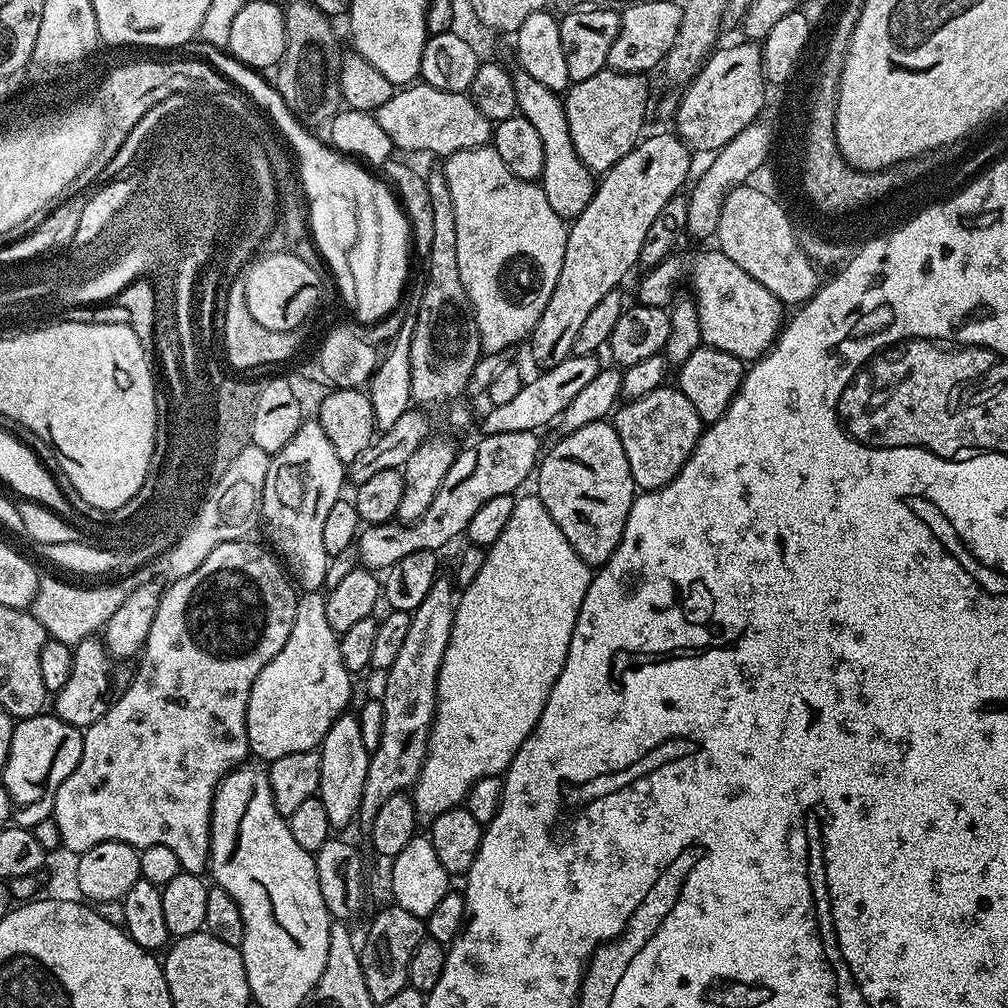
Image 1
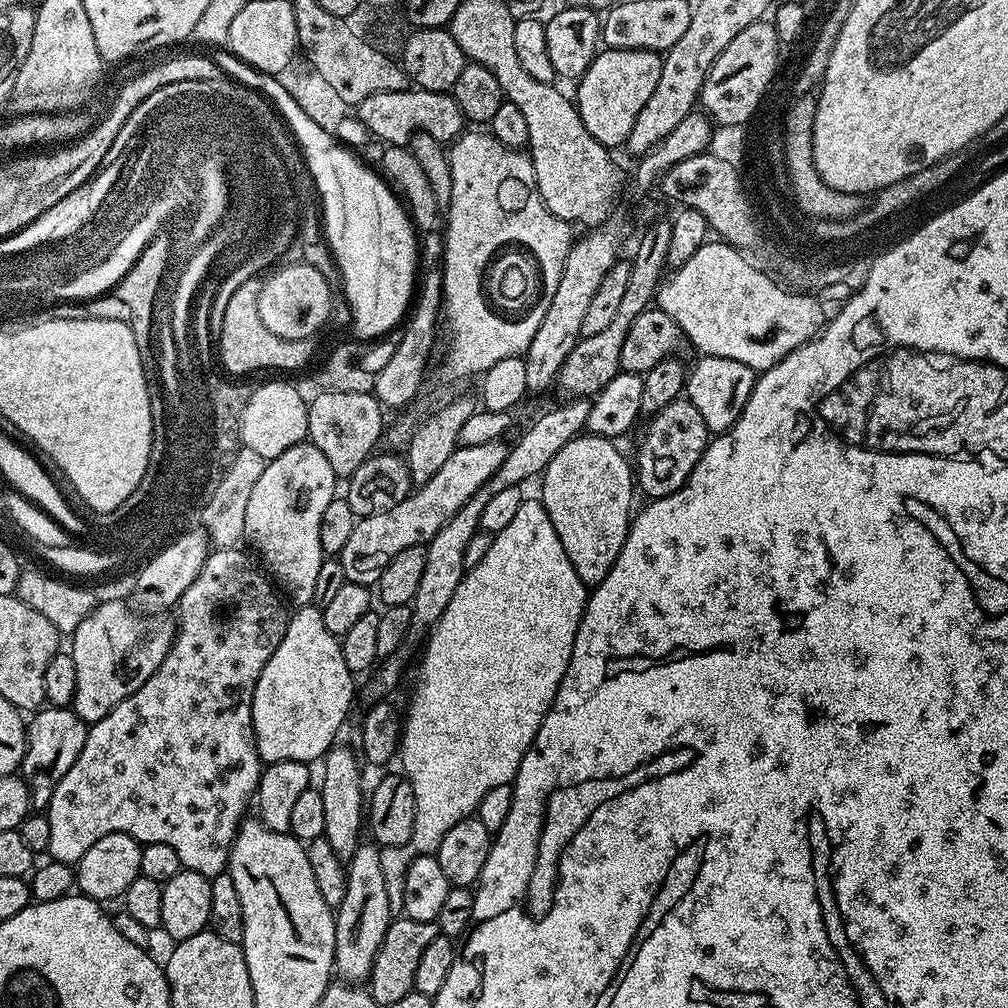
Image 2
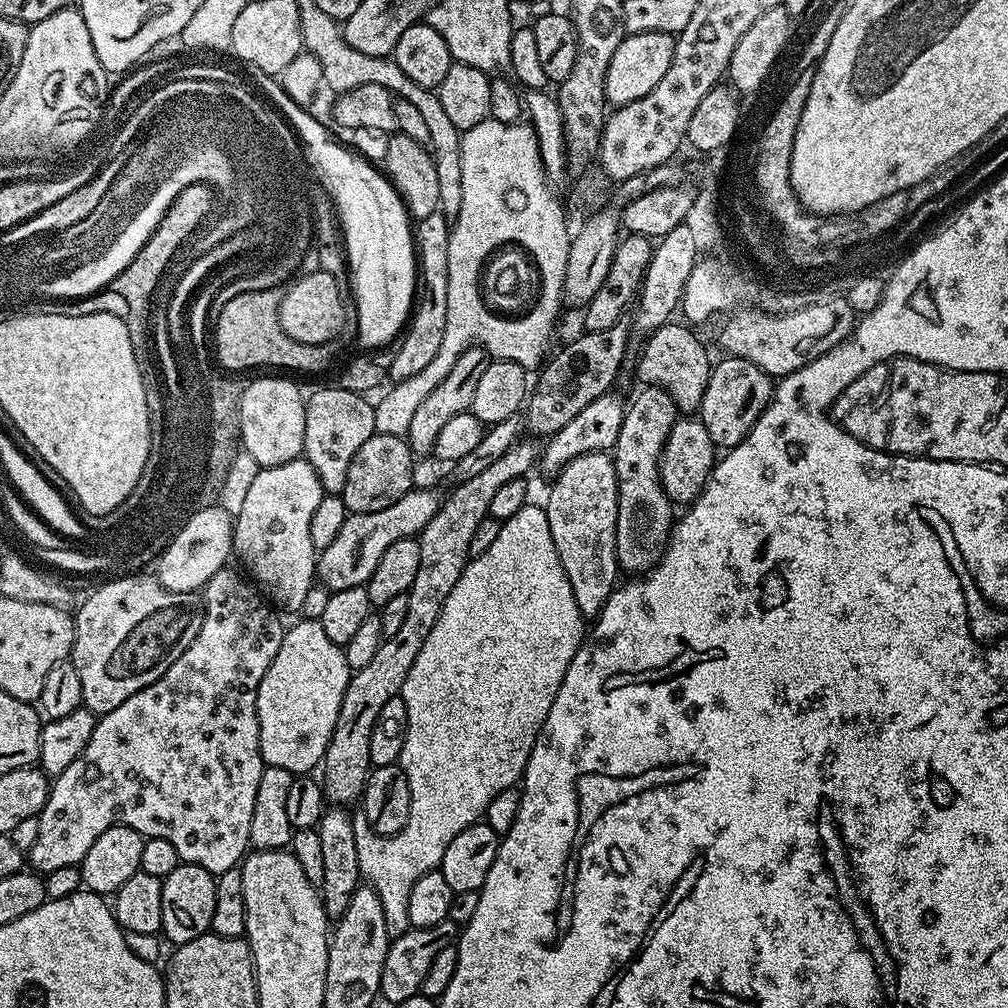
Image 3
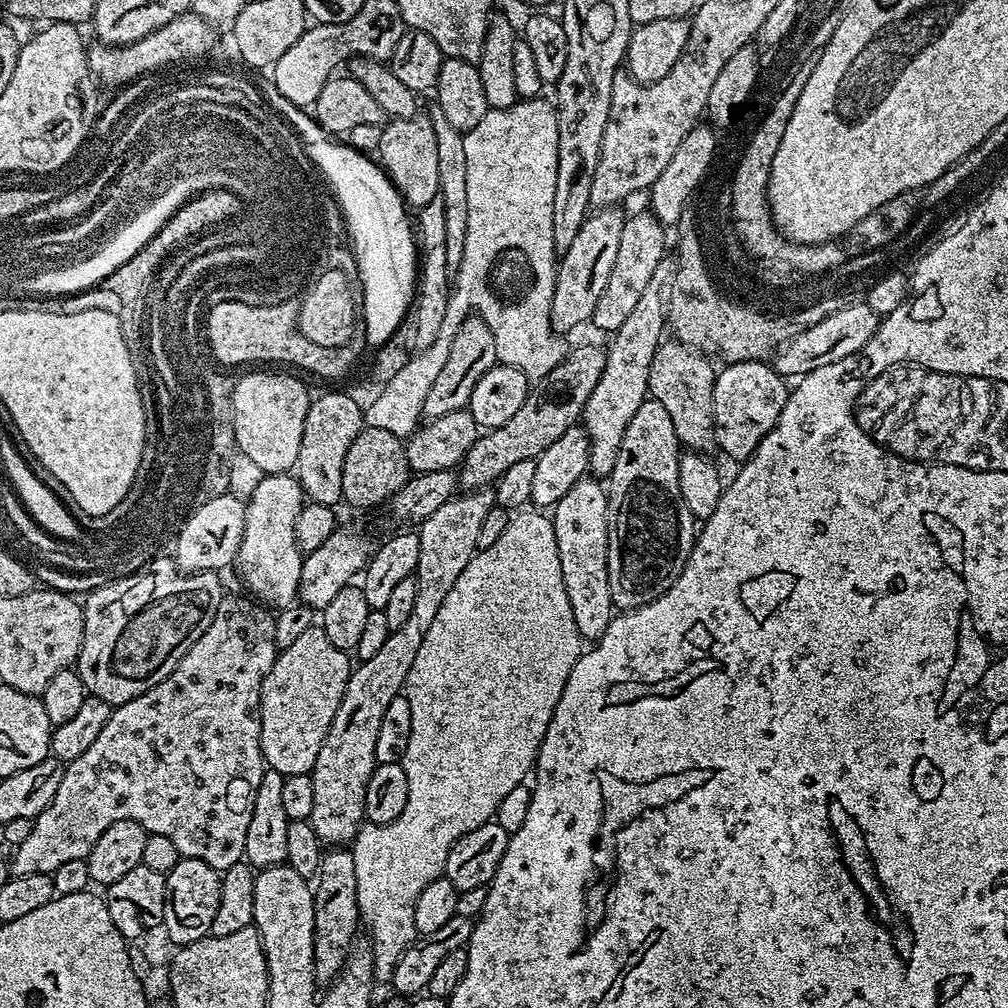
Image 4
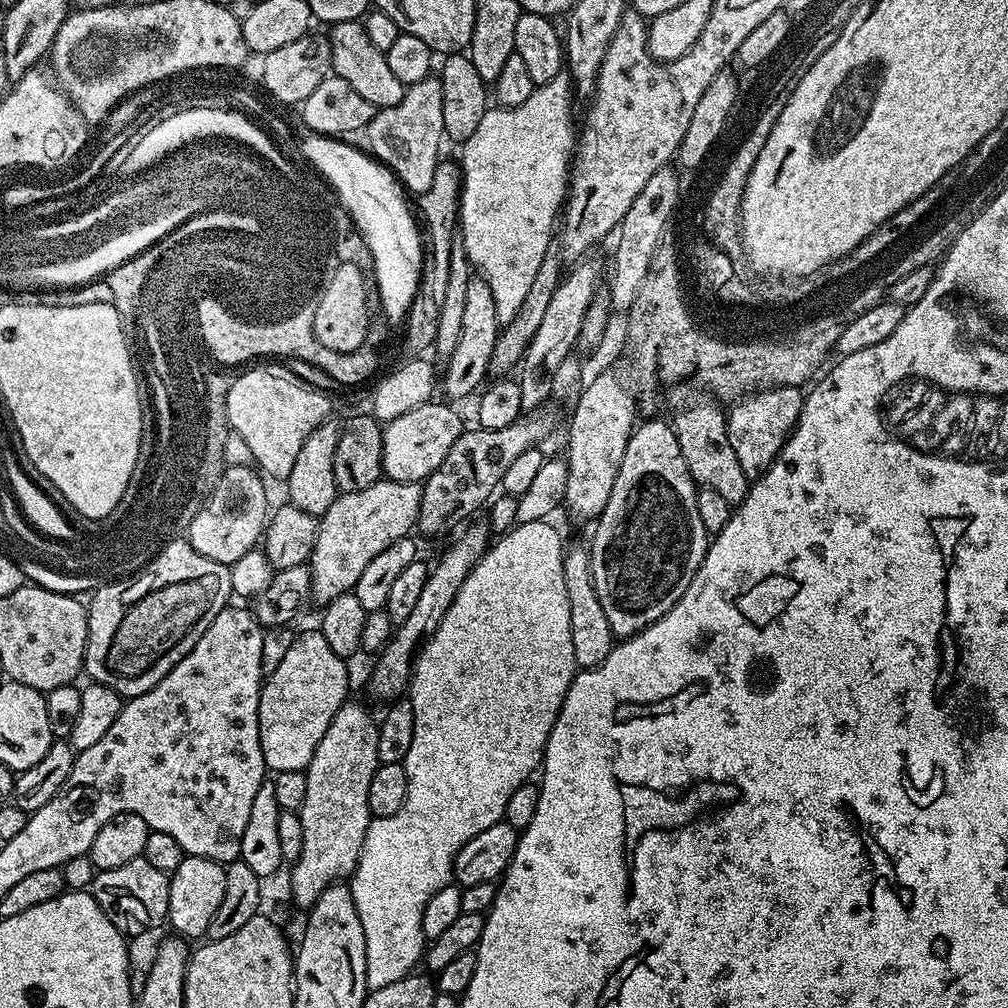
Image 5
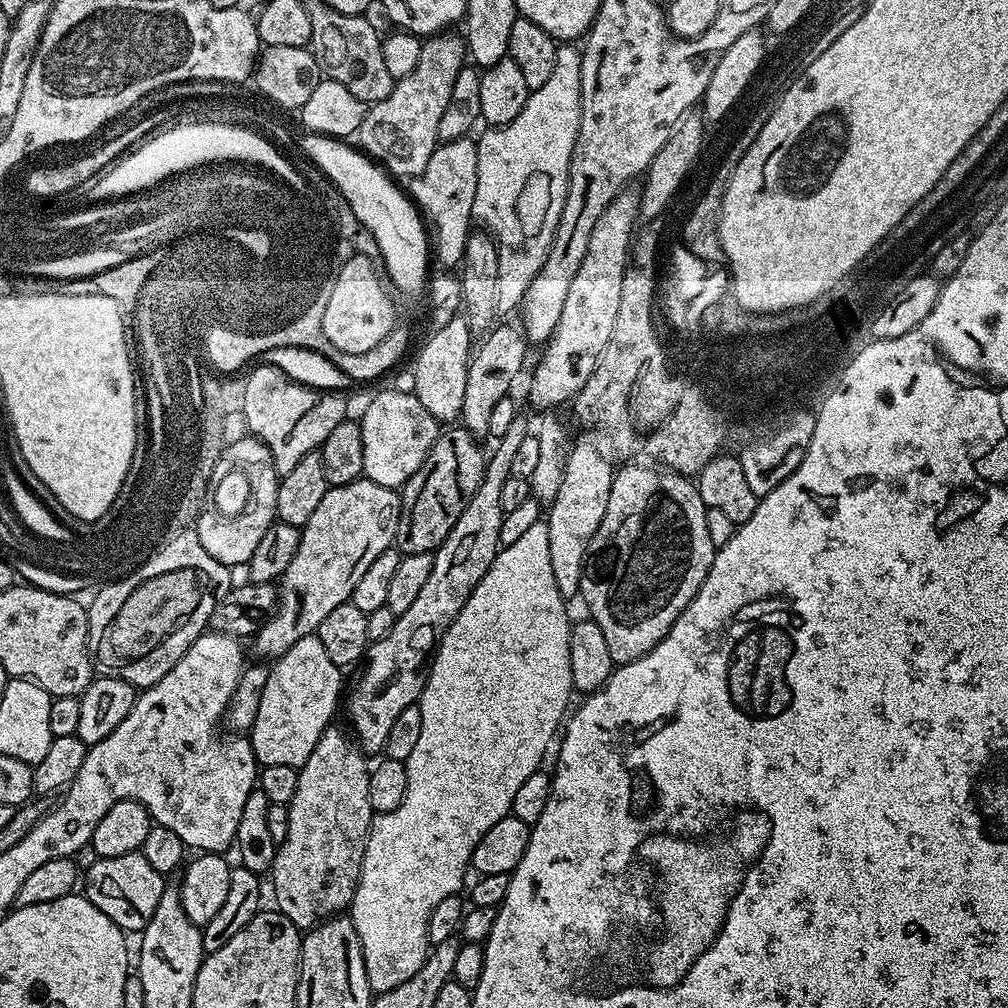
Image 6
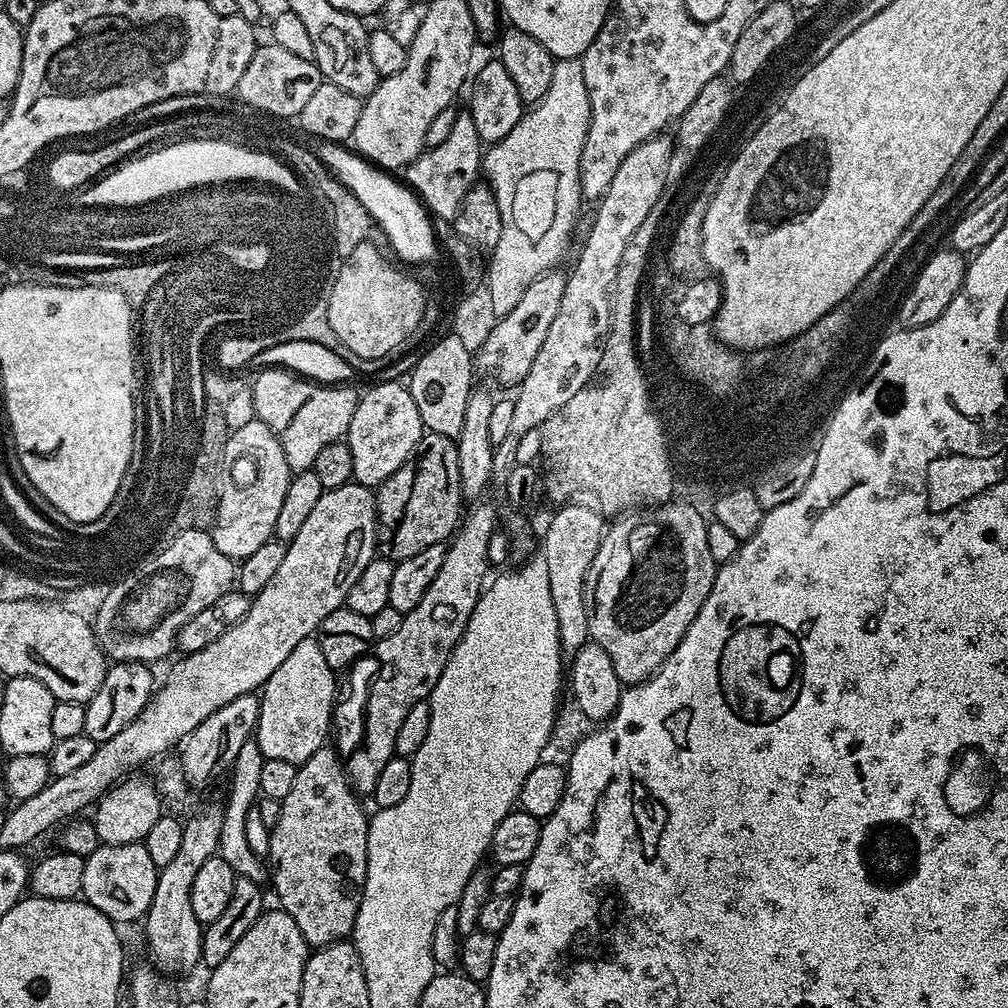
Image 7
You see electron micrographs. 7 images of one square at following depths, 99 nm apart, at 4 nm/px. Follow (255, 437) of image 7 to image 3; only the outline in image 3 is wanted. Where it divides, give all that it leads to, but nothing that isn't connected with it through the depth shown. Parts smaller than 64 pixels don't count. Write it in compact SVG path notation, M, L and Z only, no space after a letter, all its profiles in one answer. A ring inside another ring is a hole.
M211 506L198 510L176 531L154 564L154 575L166 590L199 593L204 585L229 563L232 551L233 517L225 508Z

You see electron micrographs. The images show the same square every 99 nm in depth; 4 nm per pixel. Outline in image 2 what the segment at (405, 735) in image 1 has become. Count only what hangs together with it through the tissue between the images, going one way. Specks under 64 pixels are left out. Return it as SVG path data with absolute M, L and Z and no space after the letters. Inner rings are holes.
M361 842L346 862L346 894L334 909L336 929L334 930L334 972L344 982L364 982L372 972L374 954L382 944L386 930L392 925L394 913L390 910L390 894L386 890L386 878L382 878L380 848L372 842Z

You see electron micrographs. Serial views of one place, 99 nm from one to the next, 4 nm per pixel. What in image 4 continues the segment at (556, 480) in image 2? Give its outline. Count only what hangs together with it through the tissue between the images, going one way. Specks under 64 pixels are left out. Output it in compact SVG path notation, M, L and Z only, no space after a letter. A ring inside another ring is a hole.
M596 478L574 482L566 498L551 509L554 538L558 542L558 562L562 562L562 582L566 582L566 598L574 610L581 641L595 642L606 634L614 615L610 598L608 573L608 493L605 485Z

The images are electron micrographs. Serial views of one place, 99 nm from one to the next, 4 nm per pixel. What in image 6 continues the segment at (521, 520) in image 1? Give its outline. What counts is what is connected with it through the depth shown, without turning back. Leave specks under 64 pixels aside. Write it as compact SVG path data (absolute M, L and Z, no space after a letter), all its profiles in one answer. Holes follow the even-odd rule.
M541 522L530 526L522 538L513 544L505 544L497 552L490 570L474 586L470 598L466 598L466 606L454 618L454 622L444 632L444 637L437 644L435 653L426 672L424 689L418 701L422 710L422 731L418 742L411 752L410 758L404 761L408 789L406 798L402 798L402 806L398 810L390 810L373 815L372 829L368 832L366 854L360 871L360 881L356 883L356 893L350 905L350 919L362 946L362 958L366 966L366 978L370 982L373 993L379 994L394 990L394 986L402 986L402 982L410 982L418 970L422 970L422 962L426 962L430 945L428 943L428 923L430 914L442 898L457 895L464 884L464 875L470 872L474 846L482 842L482 834L494 826L494 822L502 822L512 811L514 793L521 787L530 774L541 771L544 755L548 747L553 747L558 733L566 720L569 711L568 699L574 696L572 679L570 678L570 634L572 624L568 620L566 598L558 590L558 582L554 582L554 570L550 567L550 534L547 523Z

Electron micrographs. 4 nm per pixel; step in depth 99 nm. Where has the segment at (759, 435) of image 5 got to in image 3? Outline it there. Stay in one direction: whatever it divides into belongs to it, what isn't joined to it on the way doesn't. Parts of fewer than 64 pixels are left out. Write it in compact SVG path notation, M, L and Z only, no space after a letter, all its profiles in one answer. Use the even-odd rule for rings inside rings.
M737 356L723 359L720 361L717 359L713 363L712 373L706 382L706 390L702 394L698 419L706 426L706 434L710 434L717 449L727 450L738 446L738 442L742 442L742 438L750 434L754 422L758 422L758 418L772 401L774 380L758 366L754 366L754 362Z

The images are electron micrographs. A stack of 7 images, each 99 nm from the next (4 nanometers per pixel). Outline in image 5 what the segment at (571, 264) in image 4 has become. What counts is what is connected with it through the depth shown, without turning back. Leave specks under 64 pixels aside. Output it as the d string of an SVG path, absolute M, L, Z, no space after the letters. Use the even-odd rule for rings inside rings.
M585 258L573 263L563 273L559 286L554 290L554 298L550 298L550 306L546 306L546 314L534 330L534 338L530 338L530 346L524 352L522 367L519 369L518 383L522 390L522 413L527 414L543 409L544 402L554 392L554 381L558 366L562 366L563 359L573 355L572 348L581 339L580 330L583 319L592 302L597 299L596 287L601 287L602 272L600 264L593 258Z

